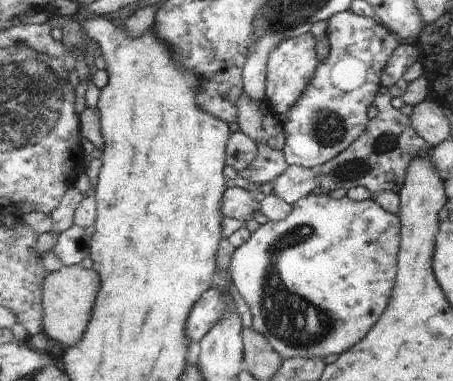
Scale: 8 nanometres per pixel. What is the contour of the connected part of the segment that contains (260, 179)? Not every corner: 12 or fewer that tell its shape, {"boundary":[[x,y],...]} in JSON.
{"boundary":[[261,143],[255,162],[238,176],[259,185],[289,166],[283,151]]}

